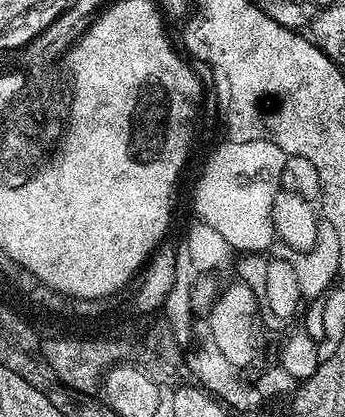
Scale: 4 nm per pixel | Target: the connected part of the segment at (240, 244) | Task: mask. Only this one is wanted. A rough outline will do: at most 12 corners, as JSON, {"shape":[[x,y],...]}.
{"shape":[[222,142],[209,155],[196,218],[237,253],[275,243],[270,204],[286,153]]}

